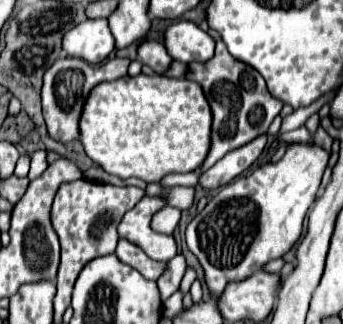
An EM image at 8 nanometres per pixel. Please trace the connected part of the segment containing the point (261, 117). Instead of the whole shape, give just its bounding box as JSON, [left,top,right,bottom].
[186,29,282,173]

